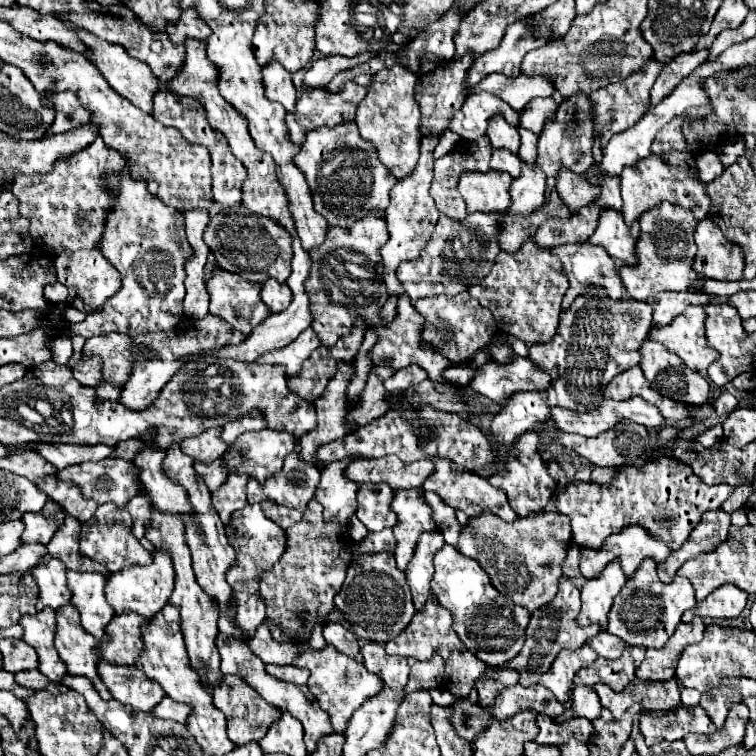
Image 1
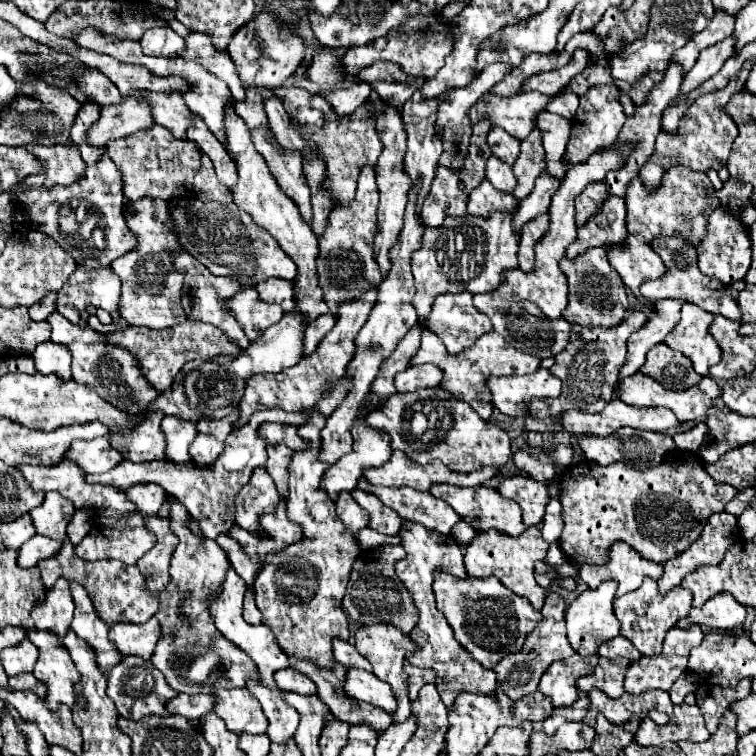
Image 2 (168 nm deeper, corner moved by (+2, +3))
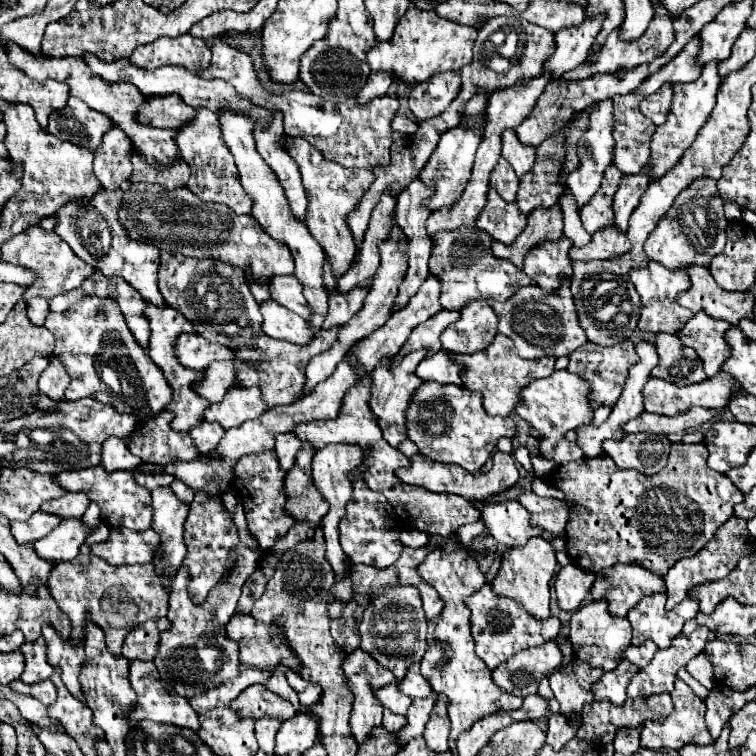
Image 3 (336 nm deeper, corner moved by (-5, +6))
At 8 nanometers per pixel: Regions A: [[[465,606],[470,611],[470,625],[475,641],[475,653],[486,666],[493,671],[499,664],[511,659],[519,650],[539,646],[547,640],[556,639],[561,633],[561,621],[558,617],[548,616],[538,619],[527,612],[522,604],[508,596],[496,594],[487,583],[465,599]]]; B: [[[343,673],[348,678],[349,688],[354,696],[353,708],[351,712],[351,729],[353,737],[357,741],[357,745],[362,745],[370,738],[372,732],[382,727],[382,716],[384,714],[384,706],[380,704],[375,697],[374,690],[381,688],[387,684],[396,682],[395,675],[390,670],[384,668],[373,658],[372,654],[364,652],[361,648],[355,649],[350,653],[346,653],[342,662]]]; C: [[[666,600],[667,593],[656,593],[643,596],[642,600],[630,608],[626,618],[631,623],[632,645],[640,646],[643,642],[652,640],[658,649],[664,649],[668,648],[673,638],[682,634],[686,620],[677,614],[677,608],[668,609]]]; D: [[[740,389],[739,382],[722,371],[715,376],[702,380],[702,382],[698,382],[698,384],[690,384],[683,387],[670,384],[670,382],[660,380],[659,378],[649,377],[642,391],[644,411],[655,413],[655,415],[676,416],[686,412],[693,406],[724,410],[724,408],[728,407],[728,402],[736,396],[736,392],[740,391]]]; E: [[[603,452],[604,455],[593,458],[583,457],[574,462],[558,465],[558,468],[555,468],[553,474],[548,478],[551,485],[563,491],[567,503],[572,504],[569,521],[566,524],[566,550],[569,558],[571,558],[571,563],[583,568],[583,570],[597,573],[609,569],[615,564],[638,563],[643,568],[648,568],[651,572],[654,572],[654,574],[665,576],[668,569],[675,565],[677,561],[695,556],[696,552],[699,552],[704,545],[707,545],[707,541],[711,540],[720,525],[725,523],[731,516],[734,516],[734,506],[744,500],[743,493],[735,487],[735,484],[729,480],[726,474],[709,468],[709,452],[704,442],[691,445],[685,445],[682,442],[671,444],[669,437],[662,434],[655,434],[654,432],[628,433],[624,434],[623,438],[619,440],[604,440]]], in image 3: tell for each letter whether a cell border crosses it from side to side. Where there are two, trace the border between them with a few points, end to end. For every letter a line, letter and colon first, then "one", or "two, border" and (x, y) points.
A: one
B: one
C: one
D: one
E: two, border (672, 444), (664, 466), (651, 474), (633, 468), (619, 467), (608, 455), (604, 455)

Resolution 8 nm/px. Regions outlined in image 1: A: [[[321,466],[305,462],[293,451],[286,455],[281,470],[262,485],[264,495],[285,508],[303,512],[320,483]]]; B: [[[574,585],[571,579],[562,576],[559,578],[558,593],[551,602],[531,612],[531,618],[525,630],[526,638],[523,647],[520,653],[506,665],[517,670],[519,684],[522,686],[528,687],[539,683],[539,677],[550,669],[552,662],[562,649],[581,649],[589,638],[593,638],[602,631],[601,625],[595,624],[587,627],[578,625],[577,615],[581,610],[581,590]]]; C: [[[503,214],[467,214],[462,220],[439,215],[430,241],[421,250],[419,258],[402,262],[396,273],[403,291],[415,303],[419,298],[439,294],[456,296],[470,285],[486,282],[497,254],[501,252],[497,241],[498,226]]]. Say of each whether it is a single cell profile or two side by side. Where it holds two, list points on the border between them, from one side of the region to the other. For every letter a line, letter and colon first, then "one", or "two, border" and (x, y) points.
A: one
B: one
C: one

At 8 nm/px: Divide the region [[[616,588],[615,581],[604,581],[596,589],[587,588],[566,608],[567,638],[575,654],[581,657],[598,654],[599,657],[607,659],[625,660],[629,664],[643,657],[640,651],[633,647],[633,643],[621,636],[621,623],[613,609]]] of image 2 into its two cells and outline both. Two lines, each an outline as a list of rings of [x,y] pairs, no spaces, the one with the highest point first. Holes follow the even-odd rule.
[[[604,581],[596,589],[587,588],[566,608],[567,638],[575,654],[581,657],[597,655],[600,644],[621,636],[621,623],[613,609],[616,588],[615,581]]]
[[[622,636],[600,644],[598,655],[599,657],[612,660],[625,660],[629,664],[639,661],[643,657],[640,651],[636,647],[633,647],[633,643]]]

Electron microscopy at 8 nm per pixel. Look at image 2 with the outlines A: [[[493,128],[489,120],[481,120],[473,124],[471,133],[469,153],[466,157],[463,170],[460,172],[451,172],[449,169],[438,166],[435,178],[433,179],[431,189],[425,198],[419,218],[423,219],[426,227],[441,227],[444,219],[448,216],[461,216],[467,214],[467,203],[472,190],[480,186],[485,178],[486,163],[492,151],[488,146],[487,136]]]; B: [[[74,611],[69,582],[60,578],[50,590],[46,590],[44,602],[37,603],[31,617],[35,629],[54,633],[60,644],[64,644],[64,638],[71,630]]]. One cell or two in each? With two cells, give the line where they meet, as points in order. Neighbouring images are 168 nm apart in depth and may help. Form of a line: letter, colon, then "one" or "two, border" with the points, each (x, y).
A: one
B: one

